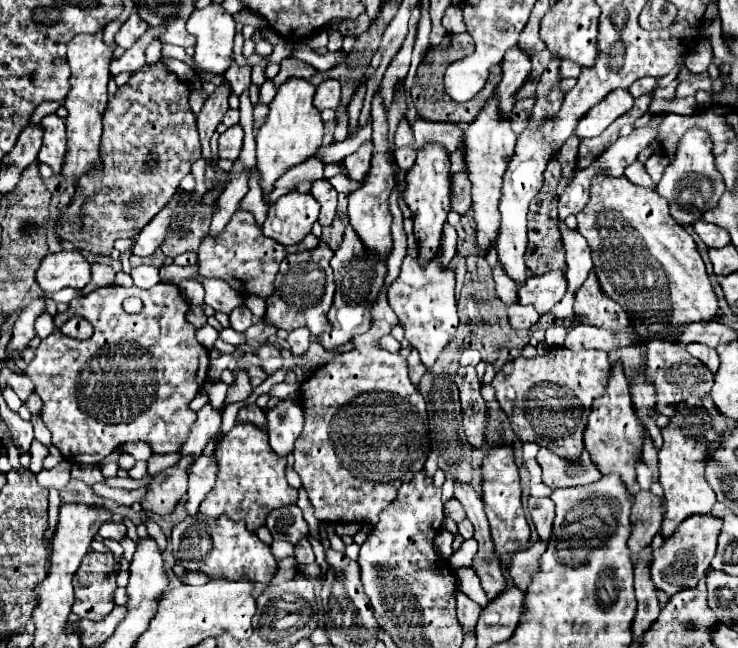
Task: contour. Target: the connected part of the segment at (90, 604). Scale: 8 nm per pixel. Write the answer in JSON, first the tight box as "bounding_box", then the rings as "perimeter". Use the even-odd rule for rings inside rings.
{"bounding_box":[71,551,115,621],"perimeter":[[[91,551],[85,565],[73,577],[75,587],[75,603],[71,611],[81,619],[101,621],[115,607],[113,591],[115,591],[115,573],[107,553]]]}

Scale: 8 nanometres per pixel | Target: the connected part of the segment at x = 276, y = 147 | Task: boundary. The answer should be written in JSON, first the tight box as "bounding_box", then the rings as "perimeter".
{"bounding_box":[257,79,323,203],"perimeter":[[[305,79],[285,81],[275,99],[271,101],[271,111],[267,121],[257,131],[257,171],[261,175],[259,185],[263,189],[263,201],[269,203],[269,193],[273,191],[275,181],[291,167],[313,157],[323,143],[323,121],[313,107],[315,87]]]}

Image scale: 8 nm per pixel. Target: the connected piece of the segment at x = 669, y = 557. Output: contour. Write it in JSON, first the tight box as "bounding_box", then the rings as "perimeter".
{"bounding_box":[651,515,721,595],"perimeter":[[[693,515],[687,521],[683,521],[677,531],[665,539],[665,543],[653,553],[653,567],[651,577],[657,589],[665,591],[667,595],[675,595],[683,589],[691,589],[707,575],[709,563],[715,555],[717,537],[721,531],[721,521],[711,515]]]}

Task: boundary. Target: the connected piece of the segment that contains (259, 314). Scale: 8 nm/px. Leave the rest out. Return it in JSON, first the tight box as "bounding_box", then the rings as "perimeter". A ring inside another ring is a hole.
{"bounding_box":[245,295,267,319],"perimeter":[[[249,295],[249,297],[245,297],[245,305],[253,311],[255,319],[263,319],[265,317],[265,309],[267,309],[265,299],[261,299],[257,295]]]}

